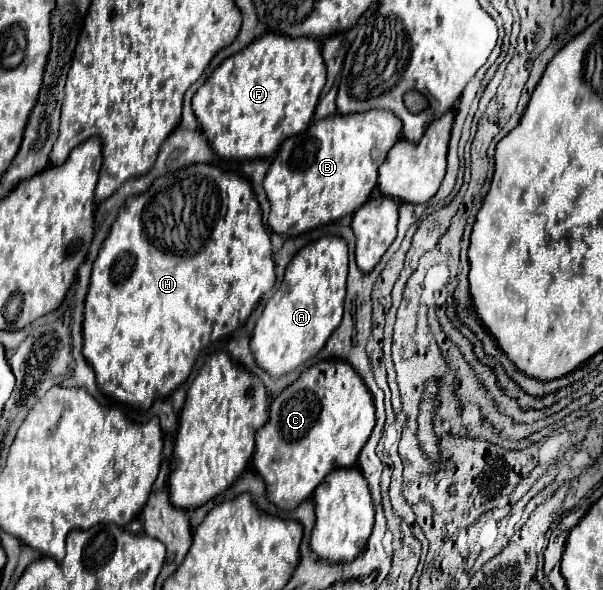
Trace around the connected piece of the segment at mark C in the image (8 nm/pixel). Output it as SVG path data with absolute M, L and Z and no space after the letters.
M325 360L307 368L291 386L273 398L269 408L269 422L255 436L253 466L267 484L269 500L283 510L297 508L297 504L313 496L313 490L331 470L355 466L357 456L369 440L373 428L373 396L351 364L343 360Z

